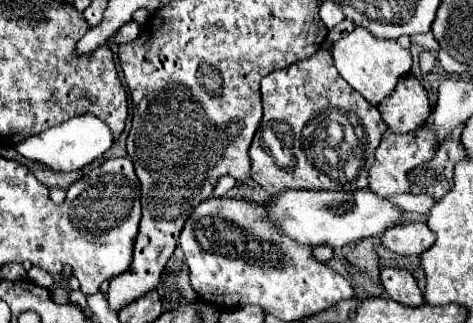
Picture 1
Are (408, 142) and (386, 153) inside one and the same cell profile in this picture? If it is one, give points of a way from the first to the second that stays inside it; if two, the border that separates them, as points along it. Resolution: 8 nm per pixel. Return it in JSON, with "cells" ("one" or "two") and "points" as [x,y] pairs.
{"cells":"one","points":[[386,156]]}

